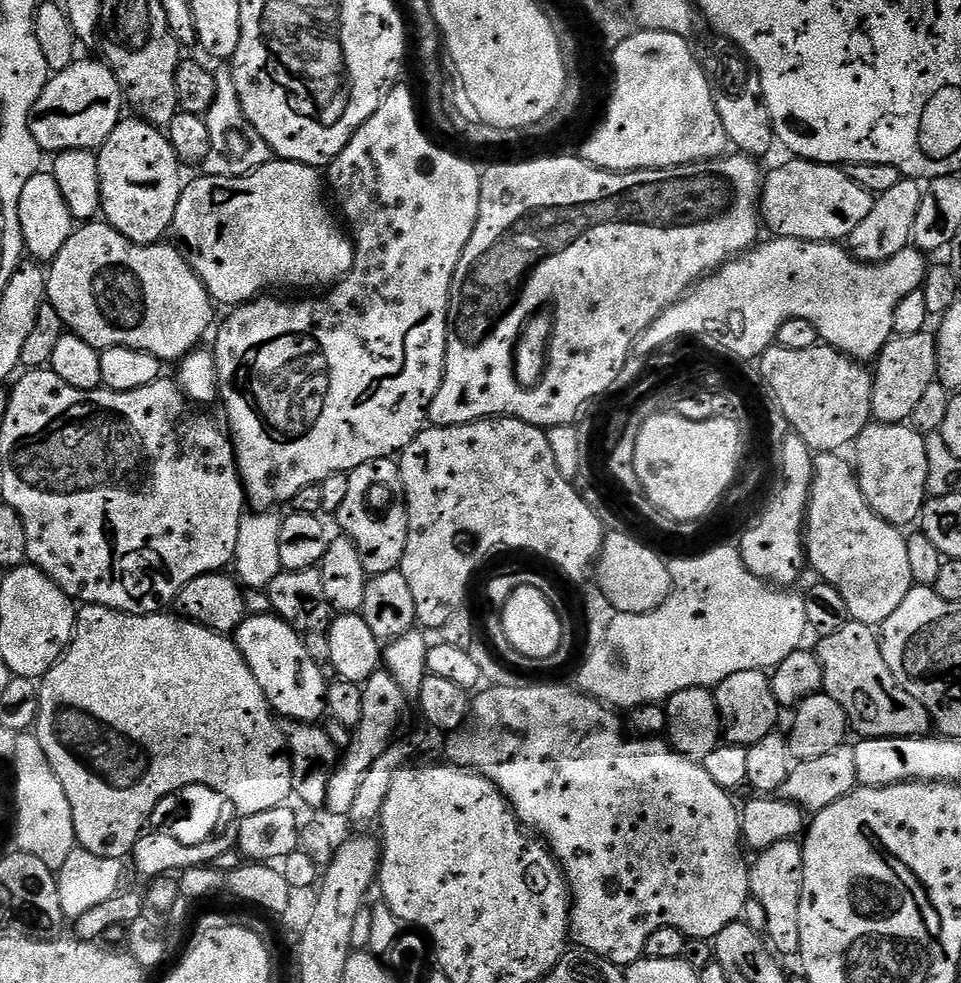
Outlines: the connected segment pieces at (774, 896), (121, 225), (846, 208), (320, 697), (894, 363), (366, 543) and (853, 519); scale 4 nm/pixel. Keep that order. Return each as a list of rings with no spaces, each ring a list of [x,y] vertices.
[[[783,840],[774,842],[774,846],[763,849],[757,856],[760,857],[750,864],[748,891],[751,899],[762,902],[762,910],[766,910],[766,939],[781,957],[795,957],[800,950],[798,906],[804,877],[803,847],[796,840]]]
[[[139,118],[128,119],[121,119],[120,124],[114,126],[114,134],[110,134],[110,138],[106,138],[104,145],[98,149],[96,161],[100,171],[102,216],[132,243],[154,244],[163,241],[172,227],[174,210],[178,206],[182,191],[182,165],[174,154],[174,146],[170,146],[167,135],[157,125],[147,124]]]
[[[788,158],[785,164],[780,164],[772,173],[765,175],[760,189],[760,215],[769,233],[785,240],[822,240],[825,242],[840,242],[848,237],[870,214],[873,193],[862,190],[854,178],[848,176],[843,167],[834,164],[815,164],[813,160]]]
[[[272,612],[247,615],[234,633],[239,652],[246,658],[273,711],[288,720],[316,722],[328,708],[328,680],[300,636],[297,629]]]
[[[928,330],[905,336],[893,335],[874,361],[872,420],[877,424],[902,424],[911,421],[926,386],[937,383],[937,380],[935,335]]]
[[[392,458],[371,460],[348,473],[348,481],[350,486],[346,493],[346,502],[342,502],[338,513],[339,531],[354,542],[368,576],[397,571],[402,562],[402,554],[406,554],[408,537],[408,504],[404,500],[404,483],[400,477],[399,463]]]
[[[825,452],[817,455],[814,460],[814,475],[812,477],[812,493],[808,496],[808,515],[804,522],[804,551],[806,553],[806,564],[809,569],[812,568],[817,572],[819,579],[825,584],[834,586],[834,590],[838,590],[838,594],[842,594],[843,600],[846,601],[846,610],[849,617],[857,624],[865,624],[871,628],[876,628],[886,622],[886,618],[890,618],[890,614],[894,614],[894,610],[898,610],[898,606],[902,606],[902,598],[906,598],[906,594],[914,587],[912,575],[910,574],[910,561],[906,554],[906,536],[897,525],[886,522],[878,514],[874,514],[874,510],[866,502],[866,498],[862,494],[860,484],[856,480],[856,473],[853,465],[843,460],[843,455],[835,452]]]

